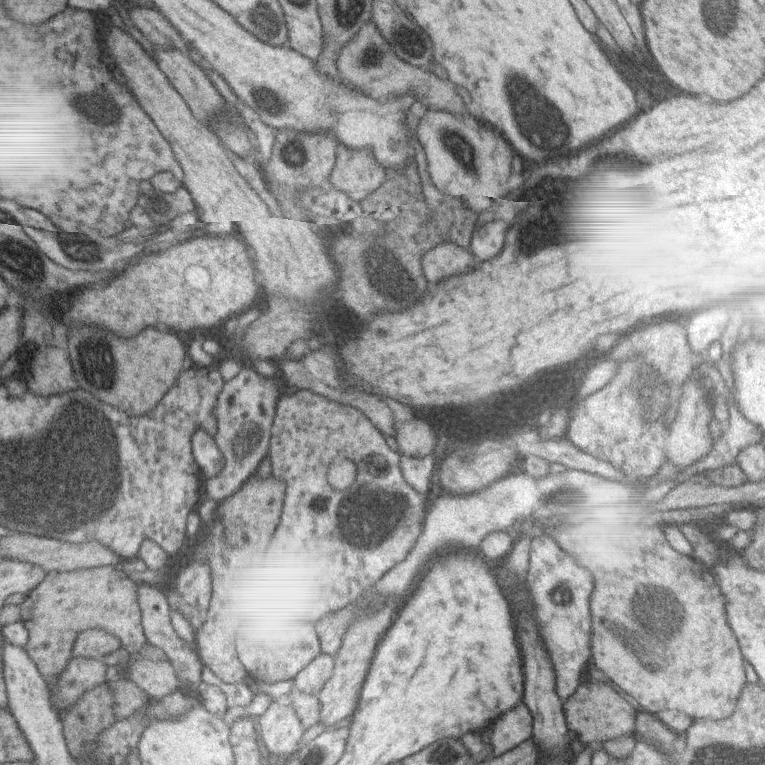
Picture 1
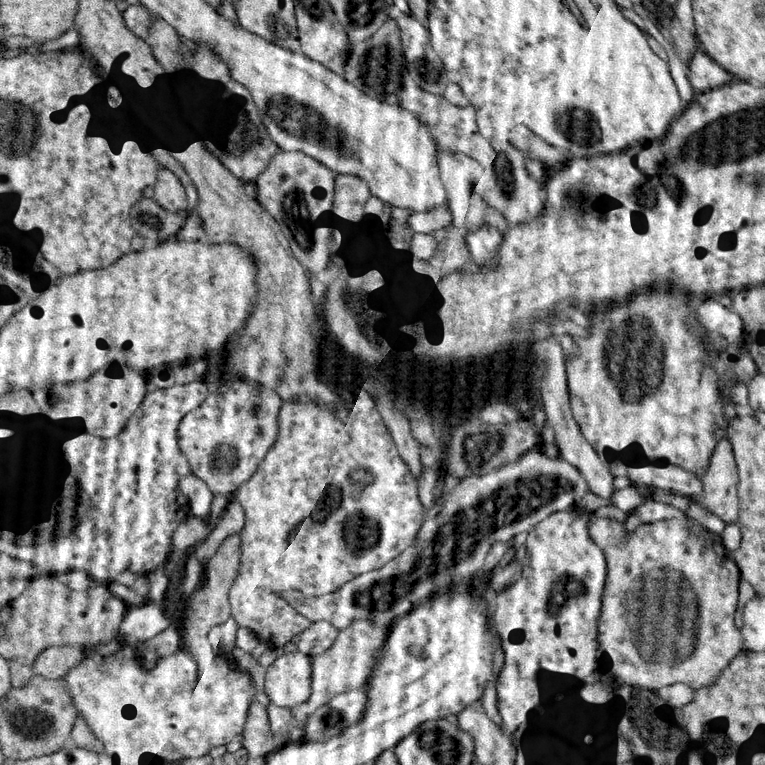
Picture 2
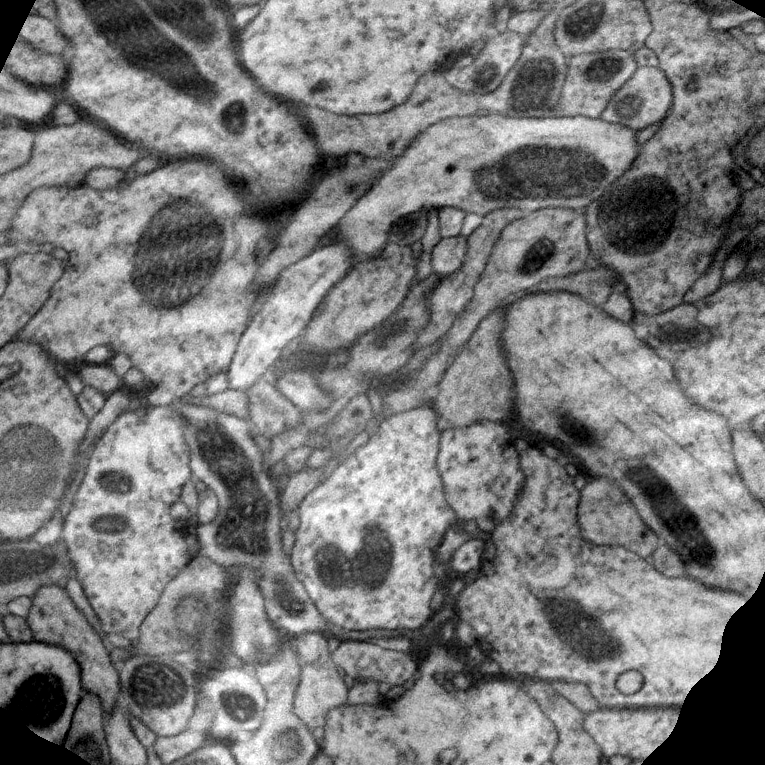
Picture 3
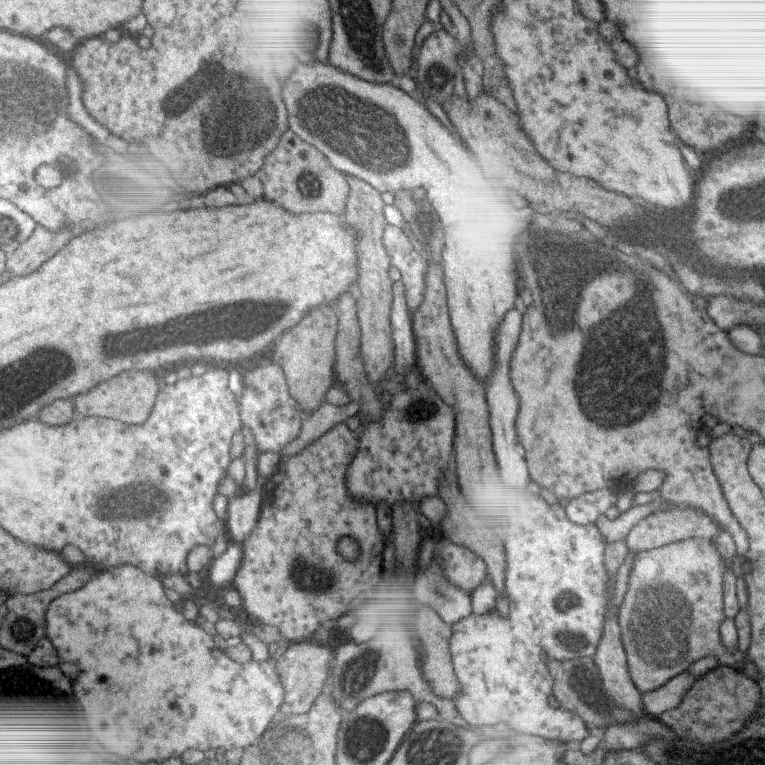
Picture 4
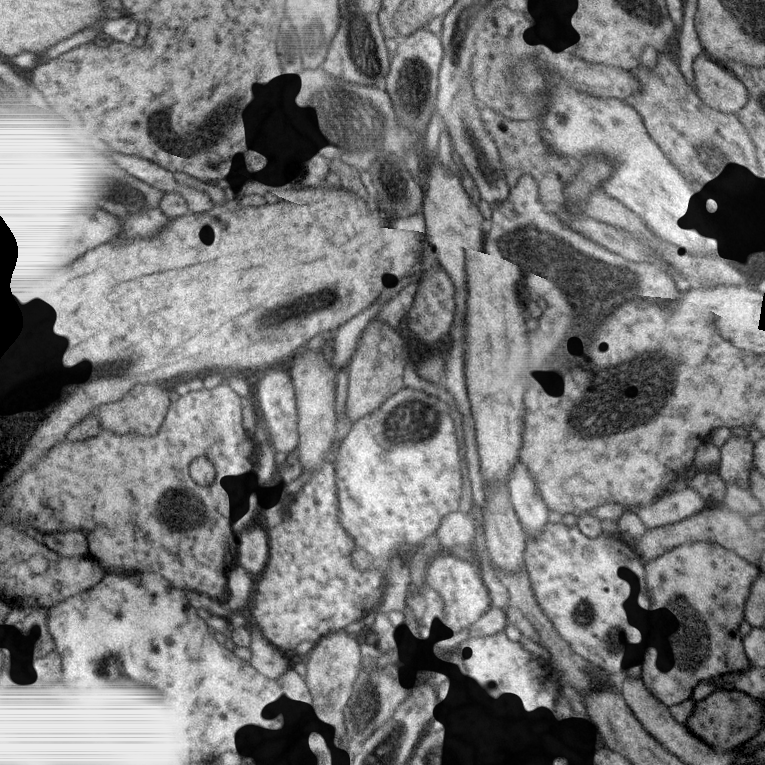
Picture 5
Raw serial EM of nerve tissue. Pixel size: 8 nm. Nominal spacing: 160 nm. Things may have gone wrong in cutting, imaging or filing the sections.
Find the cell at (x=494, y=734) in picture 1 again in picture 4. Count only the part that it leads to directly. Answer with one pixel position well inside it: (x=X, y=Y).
(x=555, y=584)

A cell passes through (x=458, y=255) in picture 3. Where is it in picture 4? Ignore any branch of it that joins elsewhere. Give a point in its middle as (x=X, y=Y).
(x=403, y=257)

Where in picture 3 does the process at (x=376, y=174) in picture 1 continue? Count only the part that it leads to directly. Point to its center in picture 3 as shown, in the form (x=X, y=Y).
(x=452, y=294)

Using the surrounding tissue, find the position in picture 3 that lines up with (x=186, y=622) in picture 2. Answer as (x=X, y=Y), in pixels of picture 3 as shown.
(x=438, y=667)

